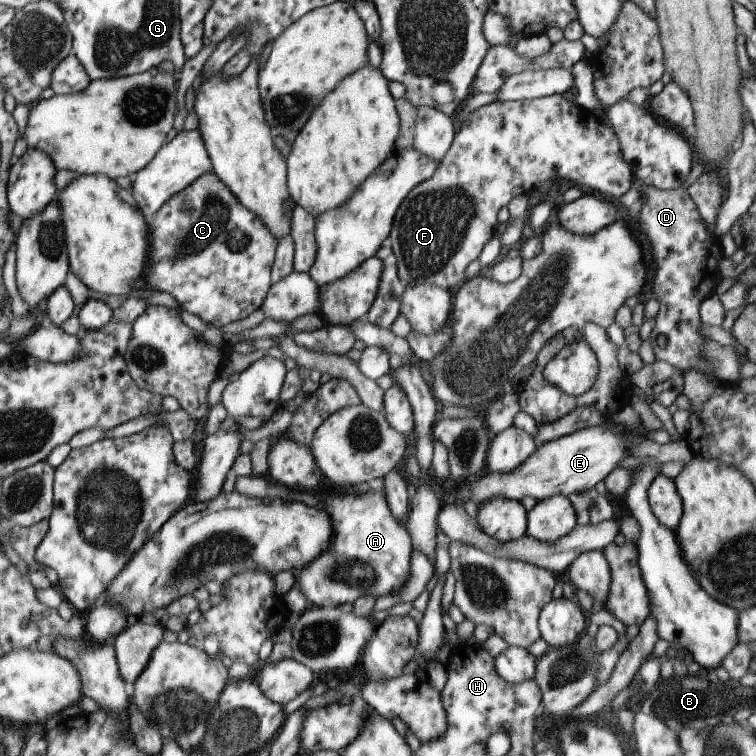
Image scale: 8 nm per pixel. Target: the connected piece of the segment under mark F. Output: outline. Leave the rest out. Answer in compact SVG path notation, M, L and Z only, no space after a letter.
M554 94L547 98L524 101L495 101L472 111L461 124L458 133L455 134L452 147L448 150L446 156L442 158L442 161L439 162L434 175L425 182L418 184L413 190L410 190L408 197L404 198L404 202L400 204L400 208L396 212L389 238L392 241L392 253L396 257L400 281L405 286L424 282L440 286L448 291L454 288L454 286L458 288L460 282L465 281L467 266L475 259L479 259L484 246L498 232L499 222L497 215L500 209L504 206L509 206L511 200L517 195L529 195L534 190L534 183L548 182L548 180L560 182L563 188L567 185L579 187L579 190L582 192L598 195L608 201L618 202L627 191L631 190L634 177L631 167L624 161L622 152L620 151L619 139L611 128L604 124L594 113L580 109L576 104L564 100L561 95Z

